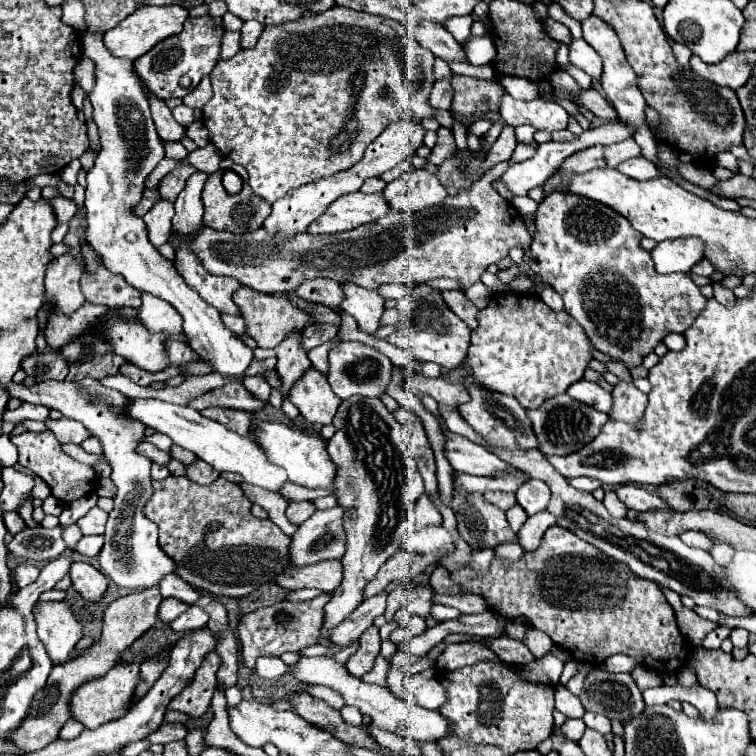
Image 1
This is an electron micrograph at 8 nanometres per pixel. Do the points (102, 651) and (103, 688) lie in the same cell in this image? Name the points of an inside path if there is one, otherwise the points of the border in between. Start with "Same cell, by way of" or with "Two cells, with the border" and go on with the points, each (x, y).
Two cells, with the border (76, 693), (79, 688), (82, 688), (82, 685), (98, 680), (100, 677), (105, 677), (106, 673), (110, 672), (110, 669), (123, 662)

